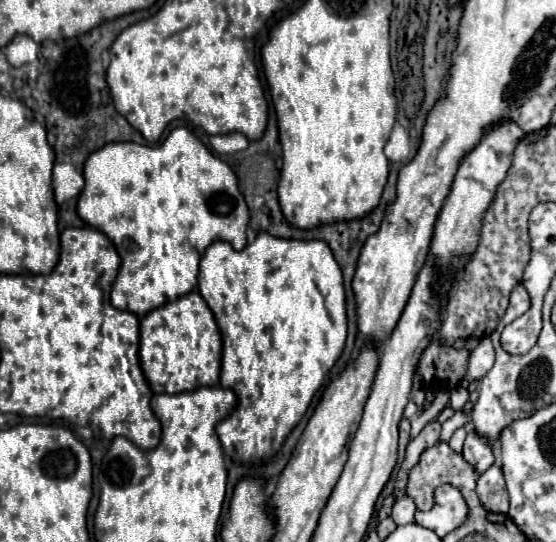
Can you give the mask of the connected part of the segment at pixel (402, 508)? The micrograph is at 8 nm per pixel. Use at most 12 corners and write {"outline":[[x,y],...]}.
{"outline":[[409,496],[397,498],[391,518],[397,524],[413,522],[415,502]]}

